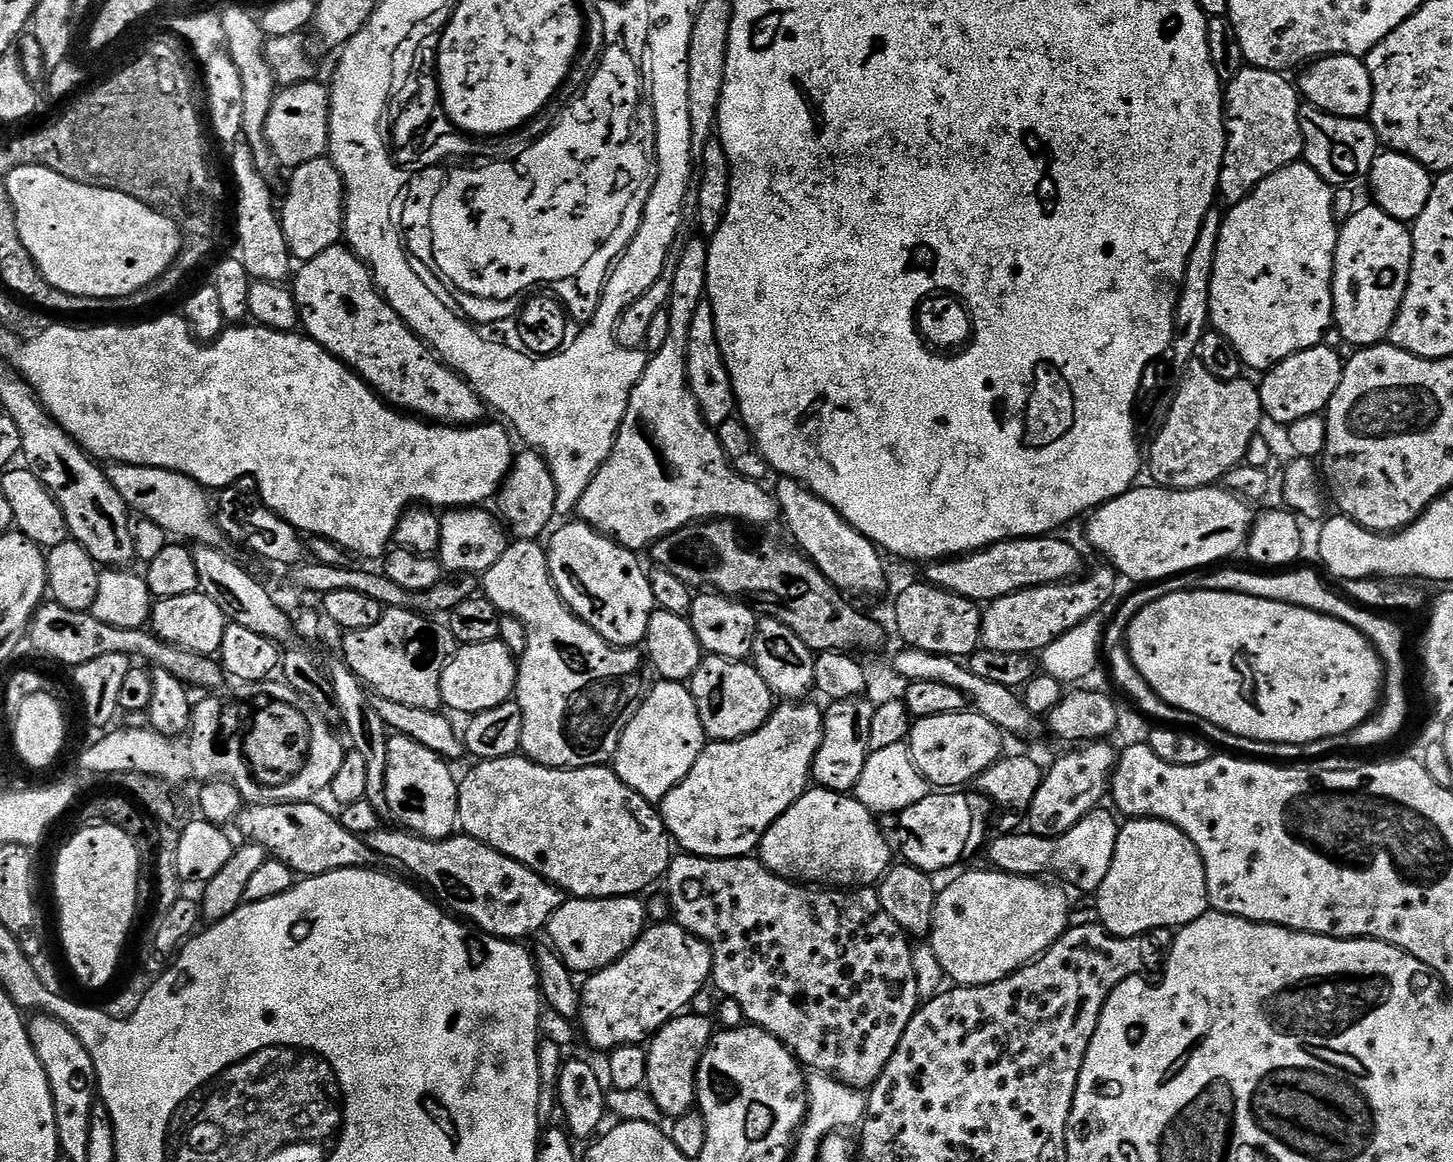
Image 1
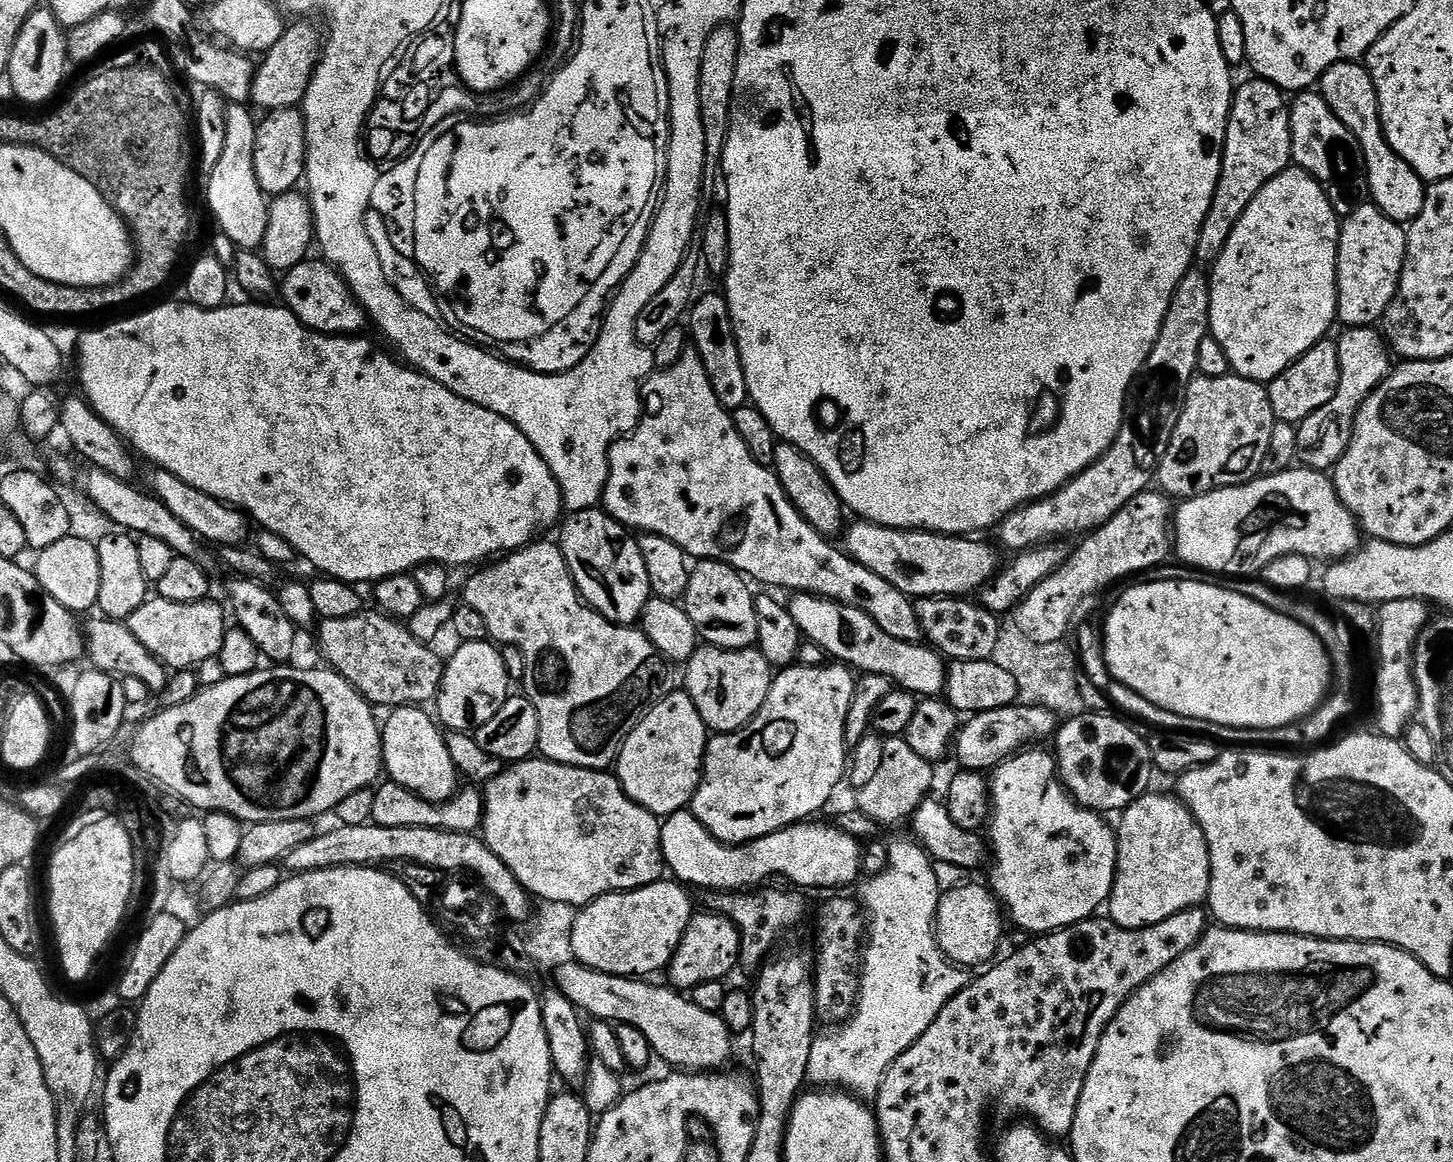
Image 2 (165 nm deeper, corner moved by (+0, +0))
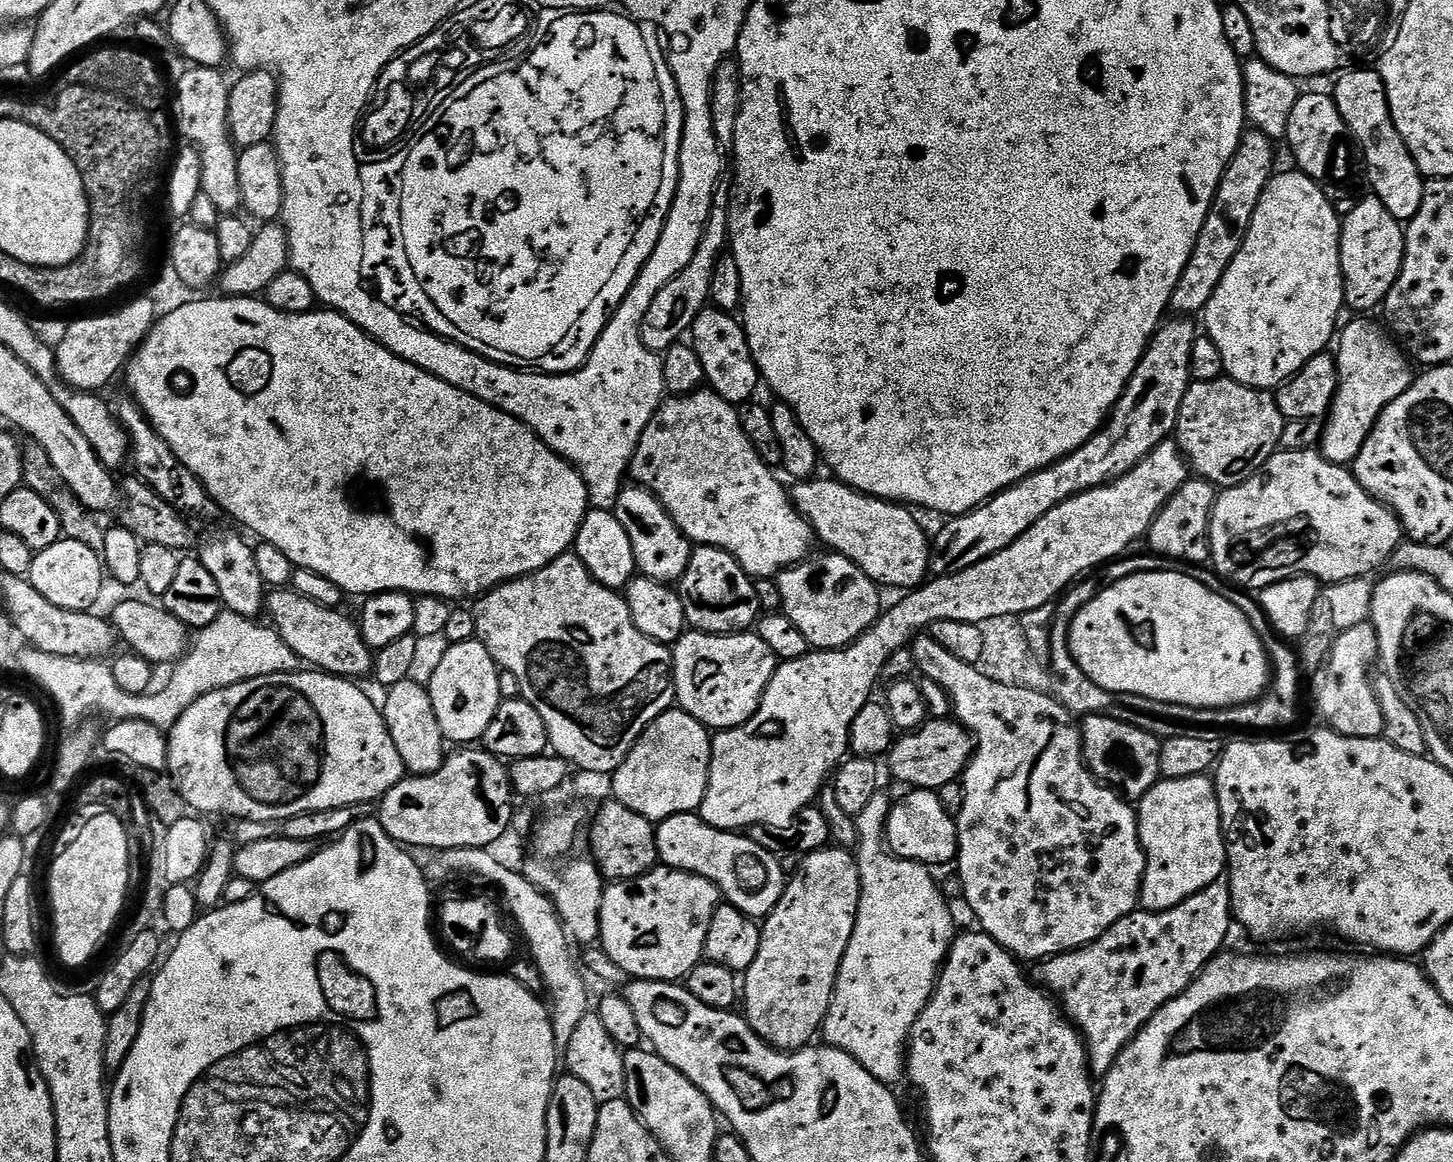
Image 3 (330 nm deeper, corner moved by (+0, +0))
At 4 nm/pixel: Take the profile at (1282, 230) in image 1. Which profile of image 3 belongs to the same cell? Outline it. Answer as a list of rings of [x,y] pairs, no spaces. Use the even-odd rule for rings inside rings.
[[[1299,170],[1277,171],[1269,180],[1238,254],[1234,254],[1202,313],[1203,331],[1218,346],[1224,371],[1231,379],[1251,388],[1275,390],[1333,343],[1341,323],[1340,311],[1346,308],[1340,265],[1341,223],[1313,177]]]

